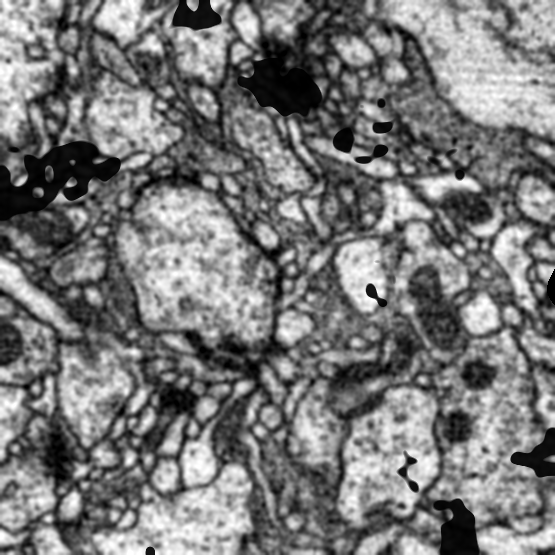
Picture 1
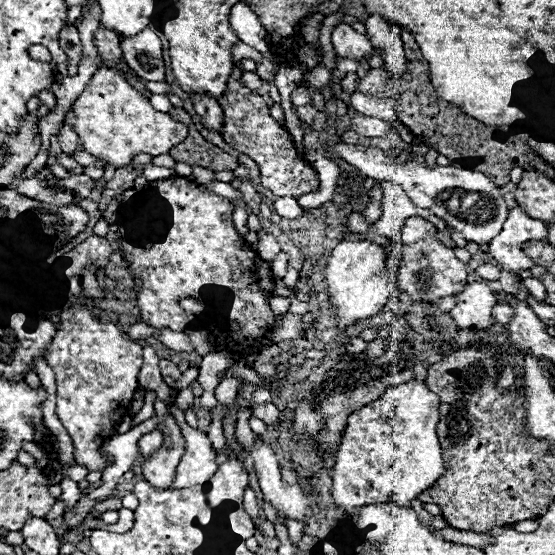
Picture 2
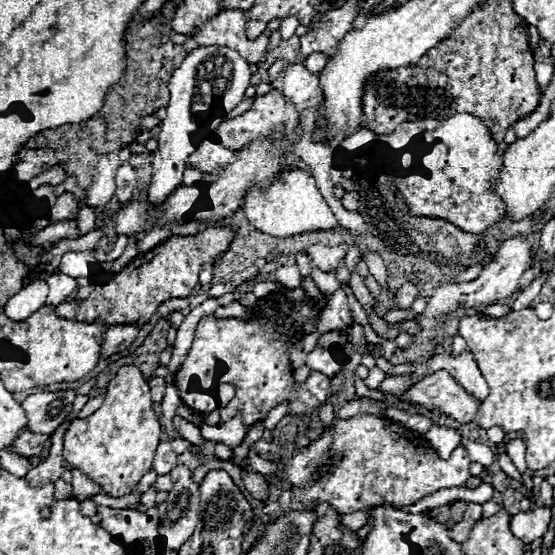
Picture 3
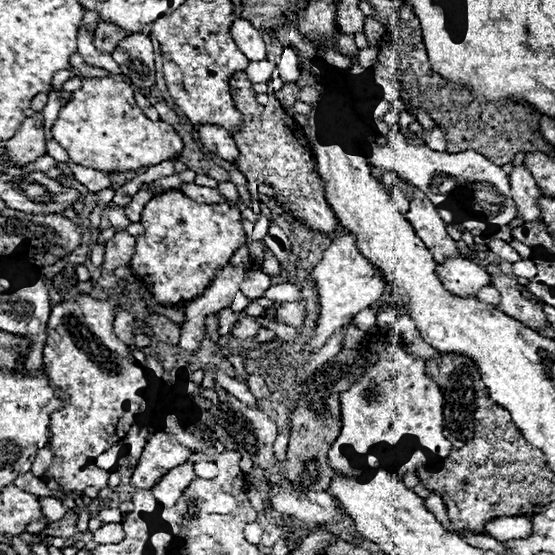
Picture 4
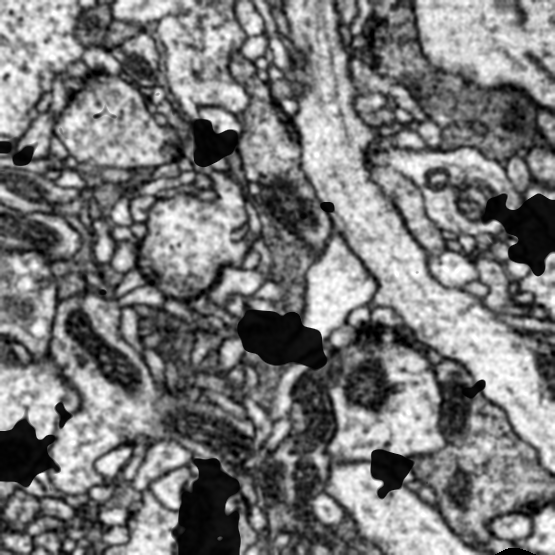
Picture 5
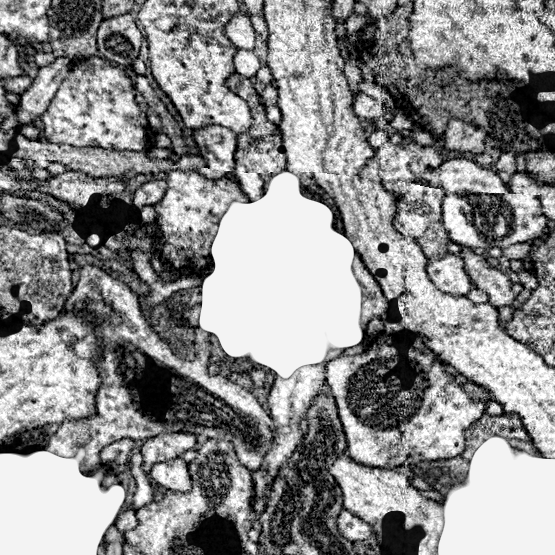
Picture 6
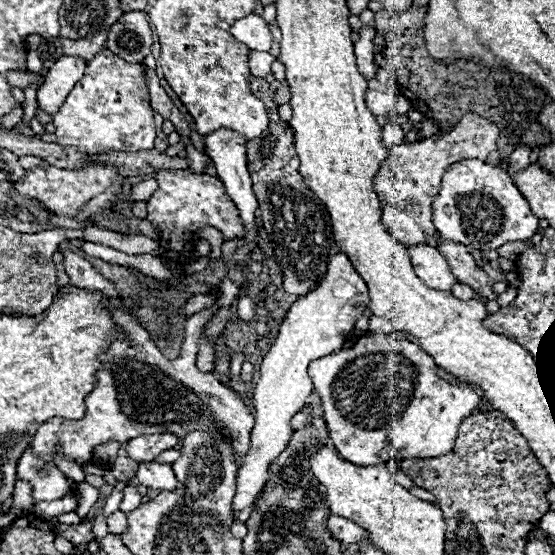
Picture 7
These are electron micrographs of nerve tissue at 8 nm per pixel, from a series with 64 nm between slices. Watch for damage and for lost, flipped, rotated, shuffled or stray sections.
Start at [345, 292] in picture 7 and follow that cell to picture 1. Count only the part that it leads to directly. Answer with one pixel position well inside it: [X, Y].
[364, 269]

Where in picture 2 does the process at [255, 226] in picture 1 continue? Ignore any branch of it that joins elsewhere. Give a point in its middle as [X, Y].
[269, 248]

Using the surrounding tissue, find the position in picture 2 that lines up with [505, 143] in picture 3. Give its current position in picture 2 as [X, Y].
[417, 502]

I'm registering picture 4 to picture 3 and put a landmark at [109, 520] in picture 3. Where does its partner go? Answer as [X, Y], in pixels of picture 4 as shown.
[30, 127]

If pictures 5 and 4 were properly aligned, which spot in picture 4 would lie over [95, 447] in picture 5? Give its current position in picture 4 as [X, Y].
[91, 446]

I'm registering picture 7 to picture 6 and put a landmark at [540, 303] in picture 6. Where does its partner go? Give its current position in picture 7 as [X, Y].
[528, 303]

